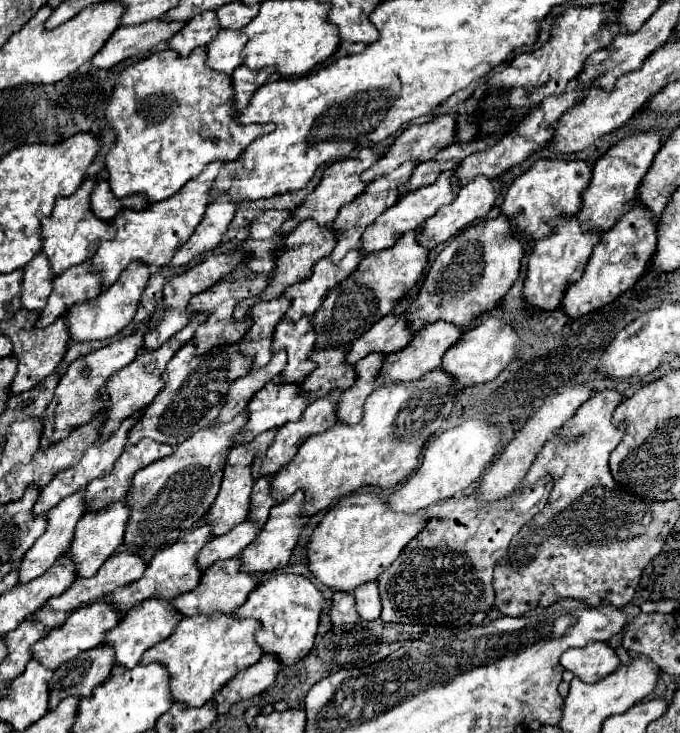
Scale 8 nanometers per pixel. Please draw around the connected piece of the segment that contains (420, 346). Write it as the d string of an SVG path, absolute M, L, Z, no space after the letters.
M437 321L437 323L429 325L423 331L415 333L405 349L385 357L383 367L379 371L379 379L383 381L383 385L391 385L395 381L415 381L415 379L423 377L427 371L437 369L441 365L441 357L445 355L445 351L451 345L455 345L459 339L461 339L461 329L457 325L447 325L447 321Z

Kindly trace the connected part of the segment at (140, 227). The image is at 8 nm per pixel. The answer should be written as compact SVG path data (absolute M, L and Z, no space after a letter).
M213 161L211 165L207 165L207 169L203 169L203 173L195 177L195 181L189 181L179 193L175 193L171 201L159 201L159 205L153 205L145 211L127 209L113 219L113 225L117 227L115 239L103 241L103 245L99 245L99 251L93 257L93 267L99 269L103 291L109 289L119 279L121 271L131 261L143 261L151 267L169 265L171 257L175 255L175 249L179 249L179 245L183 245L183 241L191 237L191 233L197 229L199 221L203 219L203 213L209 205L207 197L211 193L211 185L221 167L223 167L223 161Z

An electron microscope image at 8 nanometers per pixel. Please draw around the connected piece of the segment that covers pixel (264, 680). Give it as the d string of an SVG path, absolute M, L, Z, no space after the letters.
M263 655L257 661L257 665L243 669L243 673L235 675L215 695L217 713L225 715L233 703L239 703L239 701L245 701L245 699L251 699L251 697L263 693L267 687L273 685L279 667L281 667L281 663L273 655Z

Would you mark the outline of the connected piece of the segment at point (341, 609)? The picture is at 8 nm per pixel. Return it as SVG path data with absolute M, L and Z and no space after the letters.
M337 591L333 595L331 601L331 609L329 609L329 619L335 627L343 627L347 623L355 623L359 619L357 611L355 611L355 599L351 593L343 593Z

